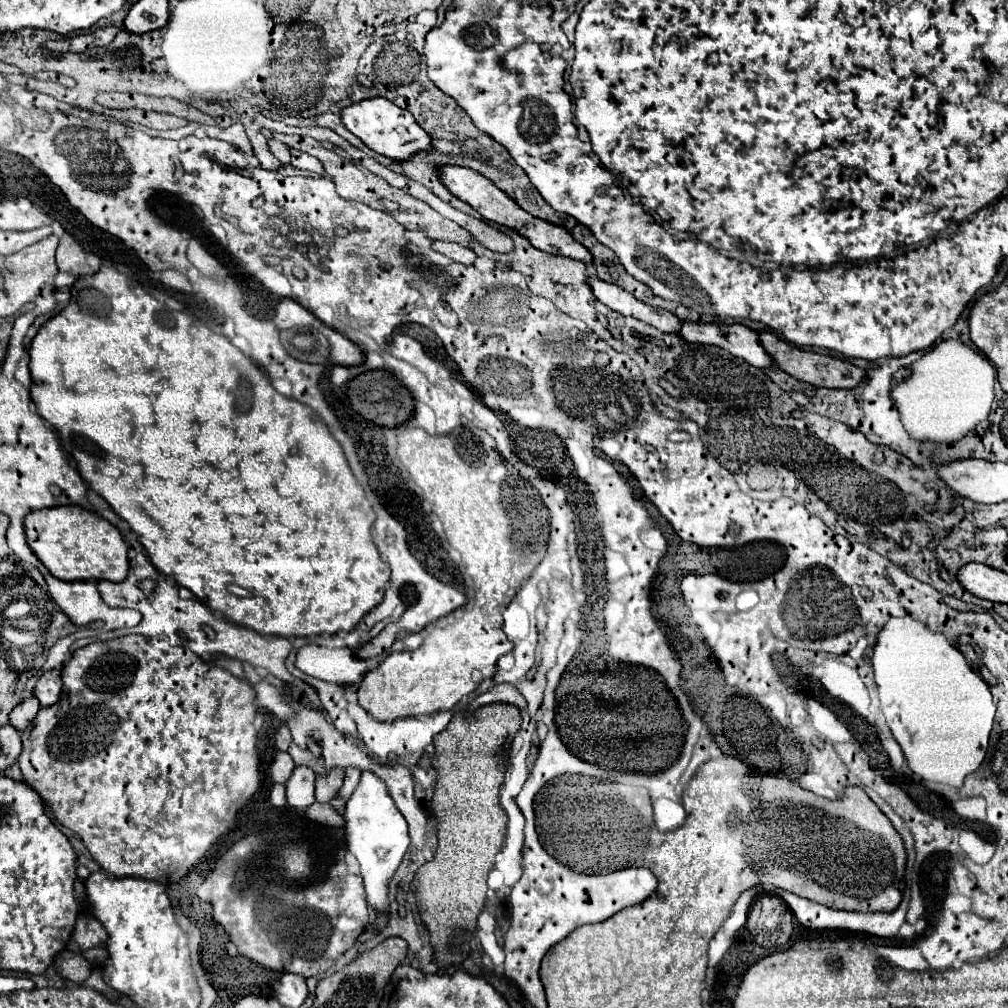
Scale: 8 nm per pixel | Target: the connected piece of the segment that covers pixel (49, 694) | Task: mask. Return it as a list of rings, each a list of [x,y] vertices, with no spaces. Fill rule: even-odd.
[[[46,671],[40,675],[36,689],[34,689],[34,697],[40,701],[42,707],[50,707],[54,703],[58,703],[62,693],[62,679],[60,679],[60,671]]]

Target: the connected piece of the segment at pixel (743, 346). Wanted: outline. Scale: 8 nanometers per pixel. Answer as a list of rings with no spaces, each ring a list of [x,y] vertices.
[[[682,323],[680,335],[690,343],[714,345],[726,349],[734,357],[744,359],[746,363],[758,369],[776,367],[774,359],[766,353],[760,343],[760,335],[744,325],[700,325],[700,323]]]

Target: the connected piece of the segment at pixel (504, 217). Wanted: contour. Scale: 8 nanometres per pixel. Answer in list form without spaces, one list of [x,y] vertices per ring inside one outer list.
[[[446,165],[446,167],[440,169],[440,179],[442,179],[442,183],[444,183],[456,197],[460,197],[462,201],[470,203],[486,221],[492,221],[492,223],[498,223],[498,225],[504,225],[504,227],[514,229],[516,233],[520,233],[522,237],[526,237],[536,249],[540,249],[540,251],[544,251],[544,253],[554,253],[554,255],[570,257],[570,259],[582,261],[582,263],[586,263],[586,265],[592,263],[592,253],[590,253],[584,245],[580,245],[578,241],[574,241],[574,237],[572,237],[564,227],[532,217],[530,213],[526,213],[524,209],[520,209],[506,193],[502,193],[498,187],[494,187],[494,183],[492,183],[490,179],[478,175],[476,171],[466,169],[466,167]]]

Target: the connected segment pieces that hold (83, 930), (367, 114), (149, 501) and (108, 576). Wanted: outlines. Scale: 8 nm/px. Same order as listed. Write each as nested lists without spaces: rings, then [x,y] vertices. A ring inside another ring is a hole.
[[[78,917],[72,939],[80,945],[80,949],[92,949],[98,945],[106,945],[108,941],[108,933],[102,927],[102,923],[98,923],[94,917]]]
[[[374,97],[374,99],[364,99],[360,103],[354,103],[342,111],[342,123],[346,125],[348,131],[352,131],[366,147],[372,151],[392,157],[396,161],[408,161],[410,157],[430,151],[432,149],[432,139],[430,135],[414,121],[412,113],[406,109],[400,109],[388,99]]]
[[[102,265],[98,273],[78,277],[78,303],[76,303],[76,285],[72,285],[70,305],[62,309],[56,317],[46,321],[30,345],[30,375],[32,387],[30,395],[36,403],[38,415],[46,419],[54,431],[58,431],[62,447],[76,459],[78,473],[96,491],[108,501],[108,505],[128,521],[130,529],[138,535],[142,547],[146,549],[154,567],[174,579],[178,585],[190,589],[206,607],[222,611],[228,621],[244,623],[262,635],[278,637],[310,637],[322,633],[350,631],[358,621],[382,601],[384,585],[390,579],[390,567],[380,561],[380,553],[372,541],[370,529],[374,523],[374,511],[370,501],[364,495],[364,489],[354,479],[342,447],[334,437],[330,437],[324,421],[300,401],[280,395],[264,371],[252,363],[242,351],[238,351],[224,335],[210,331],[208,327],[196,323],[194,337],[194,319],[186,313],[166,309],[154,297],[144,293],[140,287],[130,287],[126,275],[122,275],[112,265]]]
[[[50,507],[32,511],[26,521],[26,539],[42,565],[62,581],[114,581],[120,583],[128,575],[128,545],[120,531],[106,519],[82,507]]]

